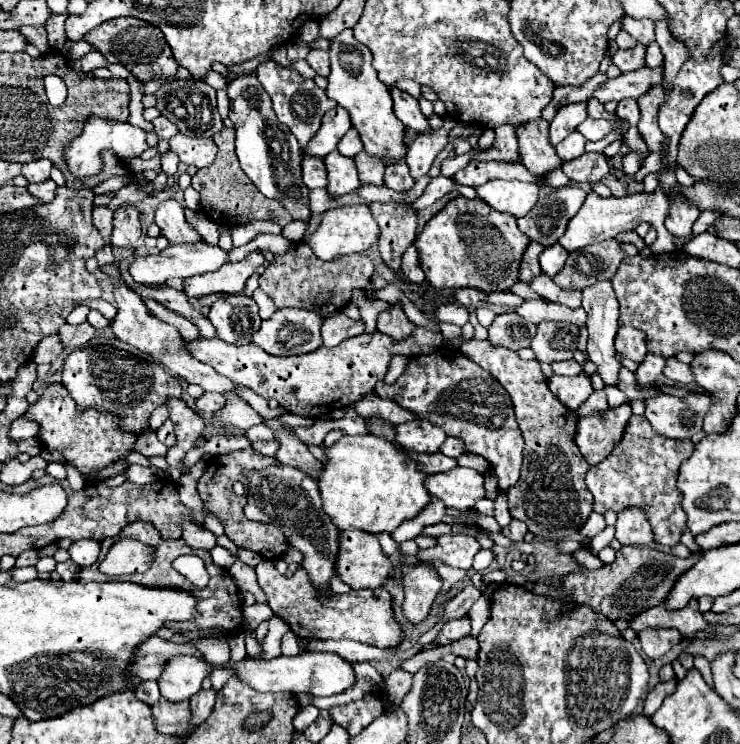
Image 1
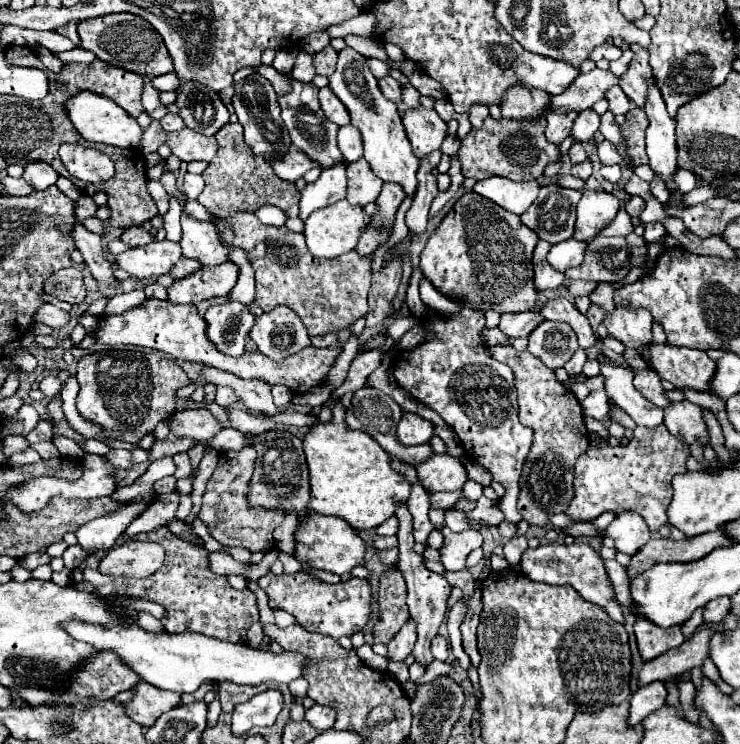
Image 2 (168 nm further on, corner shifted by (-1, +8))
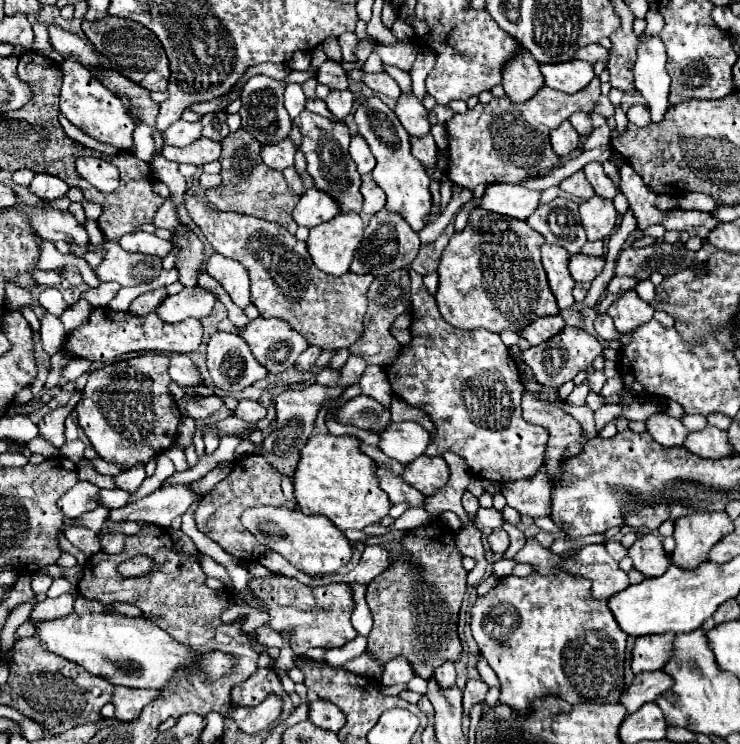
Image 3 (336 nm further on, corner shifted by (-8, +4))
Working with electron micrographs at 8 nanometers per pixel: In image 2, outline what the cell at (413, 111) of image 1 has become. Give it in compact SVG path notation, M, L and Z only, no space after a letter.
M383 78L383 80L379 80L379 86L381 86L381 90L383 90L383 94L385 94L385 98L389 98L389 100L393 100L395 104L401 104L403 100L401 100L401 94L403 94L403 86L401 86L401 82L399 80L395 80L395 78Z

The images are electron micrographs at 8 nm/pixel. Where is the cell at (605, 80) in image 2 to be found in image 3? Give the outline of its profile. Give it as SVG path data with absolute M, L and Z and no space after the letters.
M598 76L588 84L588 88L568 96L564 92L556 92L548 86L542 86L532 98L522 104L512 102L506 94L502 98L492 98L488 104L476 104L472 110L468 108L464 114L454 114L446 122L448 132L448 168L446 176L452 184L464 186L474 190L478 184L492 184L492 182L506 182L506 184L522 184L532 176L540 176L550 172L554 166L560 166L560 158L554 154L548 132L568 120L574 112L592 112L596 100L600 98L600 80Z

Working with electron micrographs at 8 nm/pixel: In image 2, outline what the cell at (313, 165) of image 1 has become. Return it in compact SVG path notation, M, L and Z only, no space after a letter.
M295 146L289 148L289 152L285 154L283 160L279 160L277 164L273 164L275 174L277 174L279 178L283 178L283 180L289 180L289 182L295 182L295 180L303 178L303 174L309 172L309 170L313 170L313 168L323 170L319 162L311 160L309 156L305 156L305 154L303 154L301 150L297 150Z

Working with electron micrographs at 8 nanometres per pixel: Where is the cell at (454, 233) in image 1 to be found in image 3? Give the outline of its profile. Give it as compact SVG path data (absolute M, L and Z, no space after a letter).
M474 208L466 228L450 238L440 258L440 266L438 266L440 284L436 292L436 302L442 318L454 328L462 328L462 330L486 328L490 332L502 334L504 330L520 332L526 326L530 326L536 318L556 316L558 314L556 298L548 286L546 272L540 262L542 242L544 238L540 236L540 232L532 230L524 220L508 220L508 216L496 216L494 212L484 212L482 208Z

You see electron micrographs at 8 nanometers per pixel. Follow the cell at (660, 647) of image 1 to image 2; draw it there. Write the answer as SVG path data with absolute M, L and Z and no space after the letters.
M639 618L635 622L635 636L637 636L637 644L639 644L639 652L643 660L653 660L665 650L683 644L685 640L681 626L659 628L657 624L651 624L645 618Z

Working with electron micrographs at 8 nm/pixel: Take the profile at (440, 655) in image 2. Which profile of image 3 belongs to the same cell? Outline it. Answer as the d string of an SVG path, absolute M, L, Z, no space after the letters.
M442 664L438 670L436 670L436 682L442 686L442 688L450 688L456 684L456 672L454 672L454 666L452 664Z

